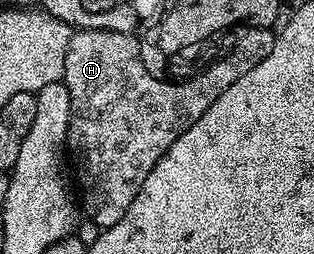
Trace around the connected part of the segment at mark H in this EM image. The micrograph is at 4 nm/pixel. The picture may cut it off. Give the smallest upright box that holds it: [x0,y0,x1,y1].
[61,25,276,228]

